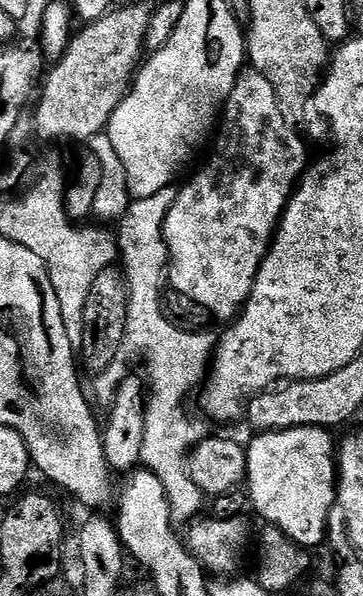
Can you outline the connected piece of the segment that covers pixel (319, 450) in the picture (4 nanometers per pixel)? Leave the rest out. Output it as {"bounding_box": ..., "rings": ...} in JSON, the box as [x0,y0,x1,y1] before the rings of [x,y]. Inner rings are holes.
{"bounding_box":[246,427,337,545],"rings":[[[297,427],[296,429],[277,429],[274,433],[260,432],[252,439],[247,451],[246,488],[251,488],[249,501],[268,526],[281,530],[298,545],[324,544],[327,537],[327,520],[335,502],[337,488],[337,441],[326,429],[317,427]]]}

